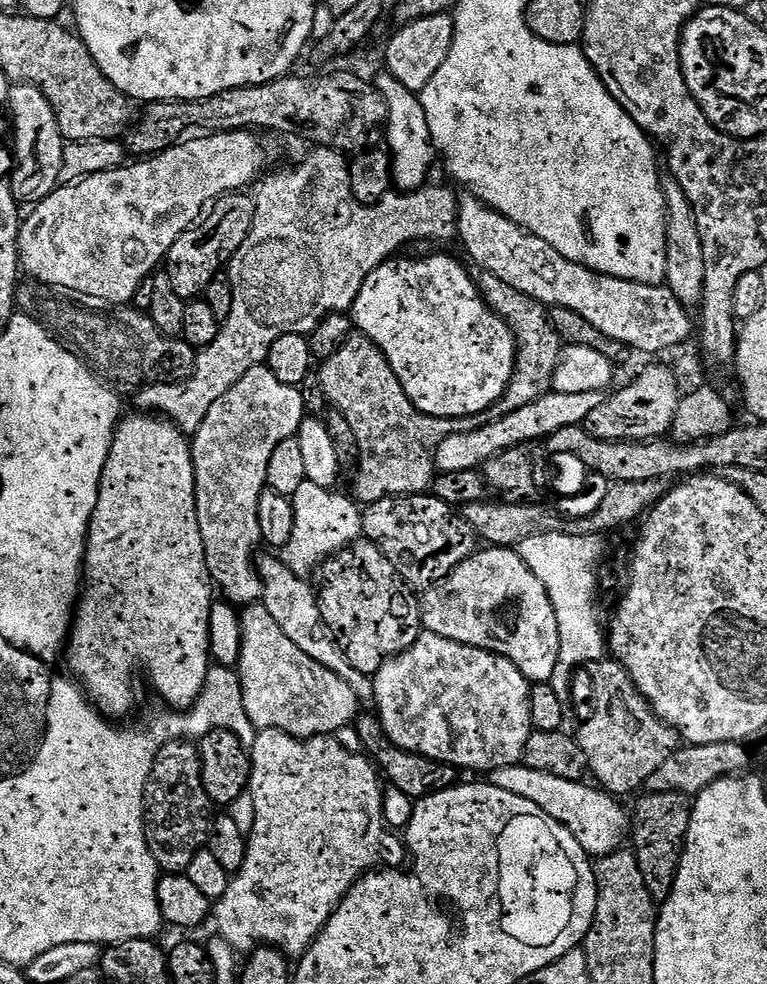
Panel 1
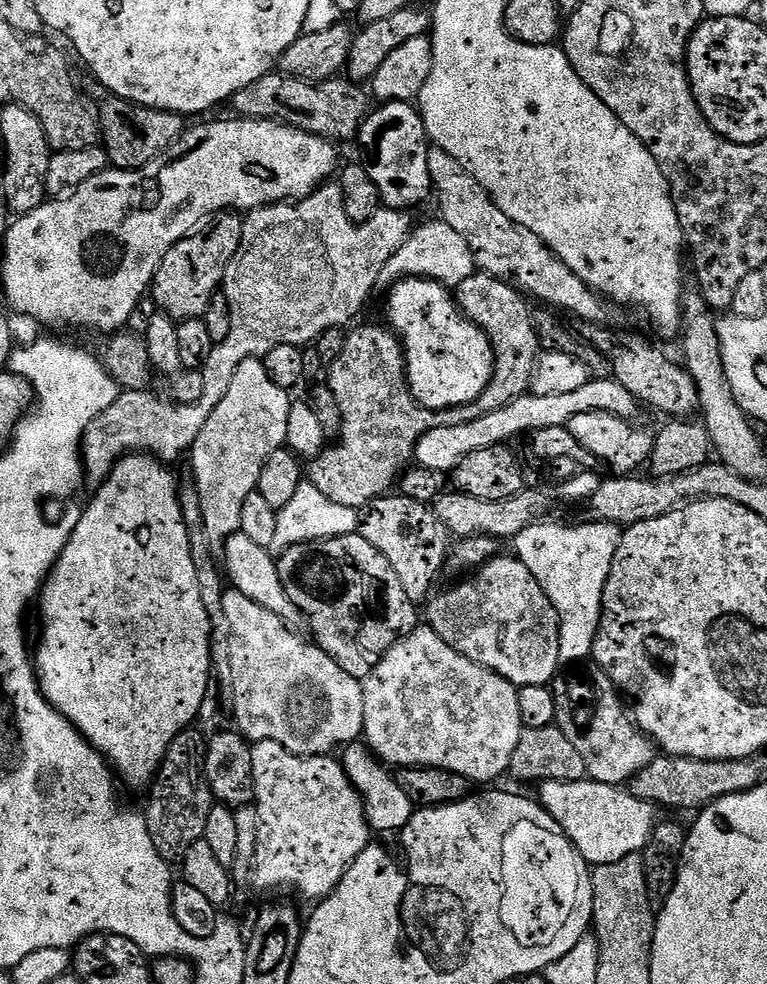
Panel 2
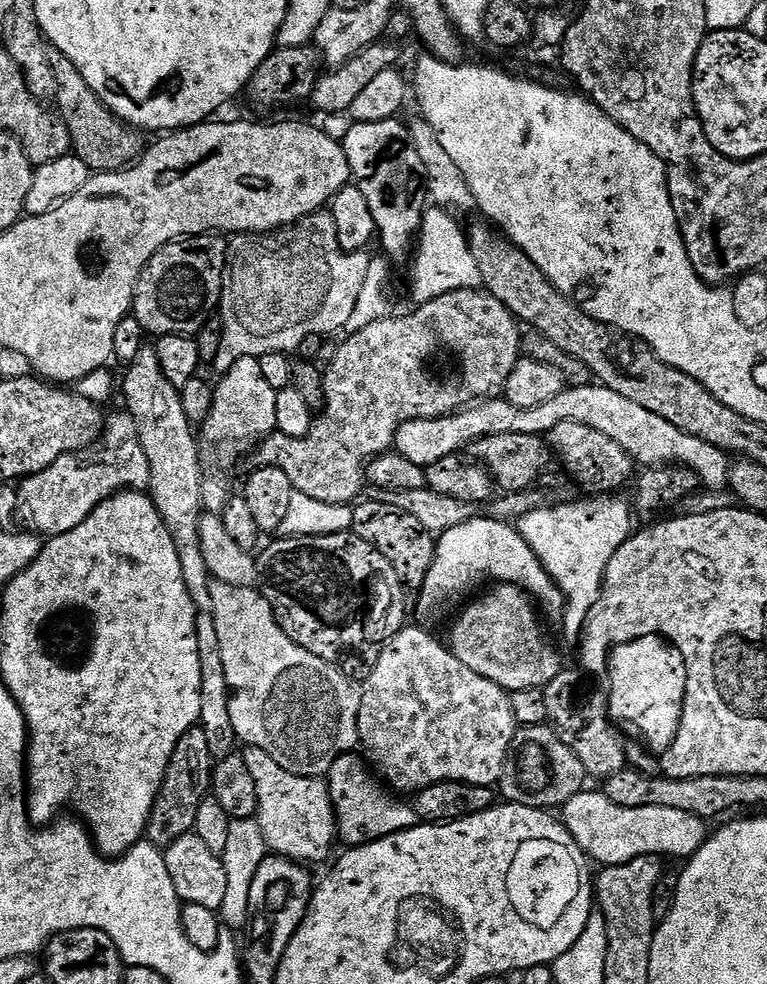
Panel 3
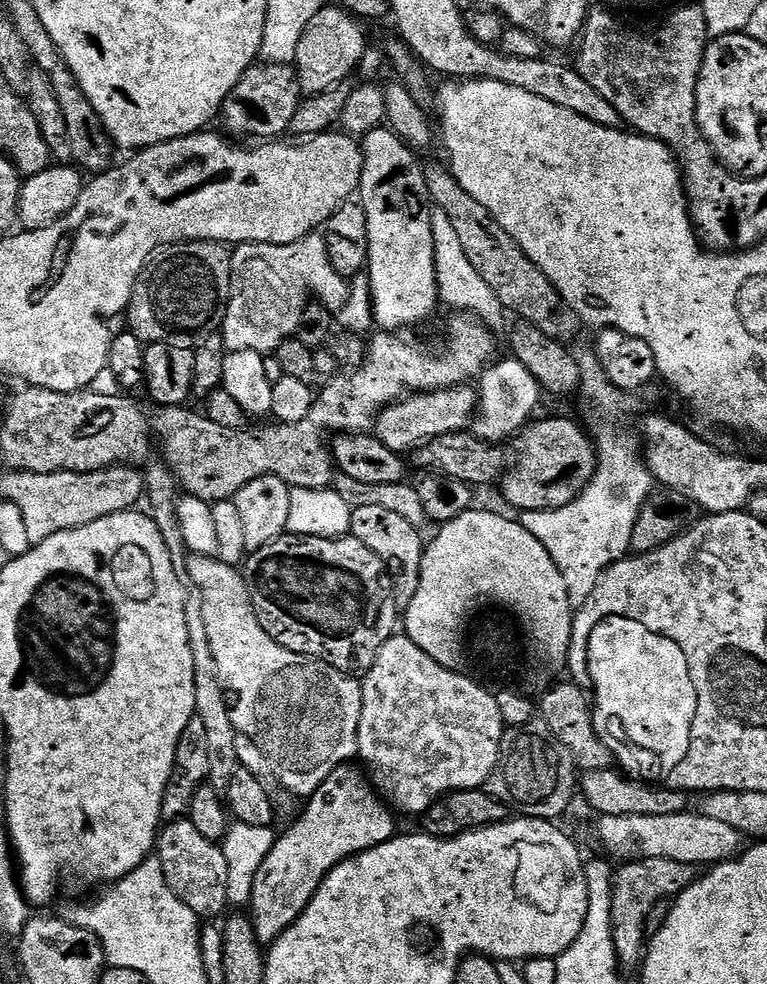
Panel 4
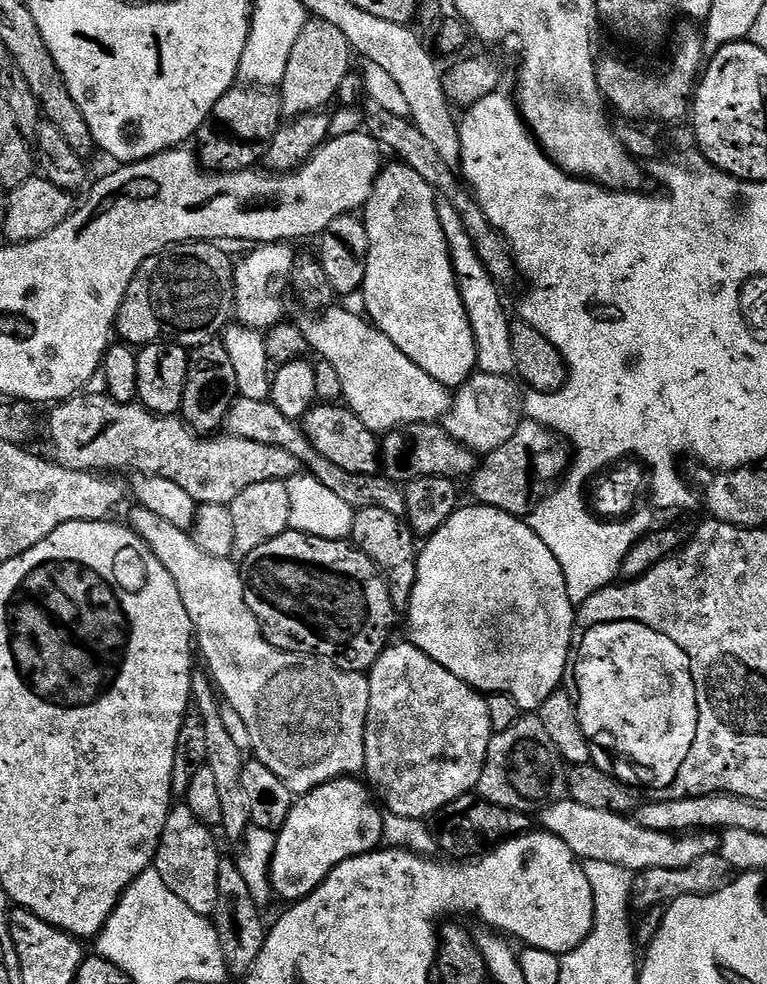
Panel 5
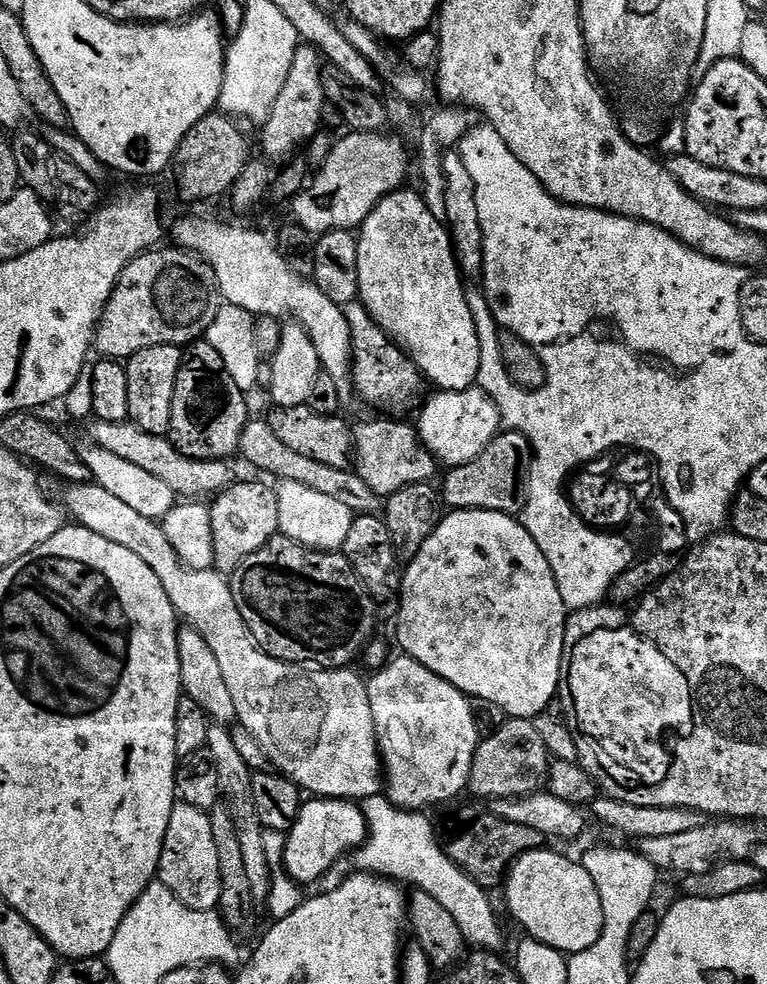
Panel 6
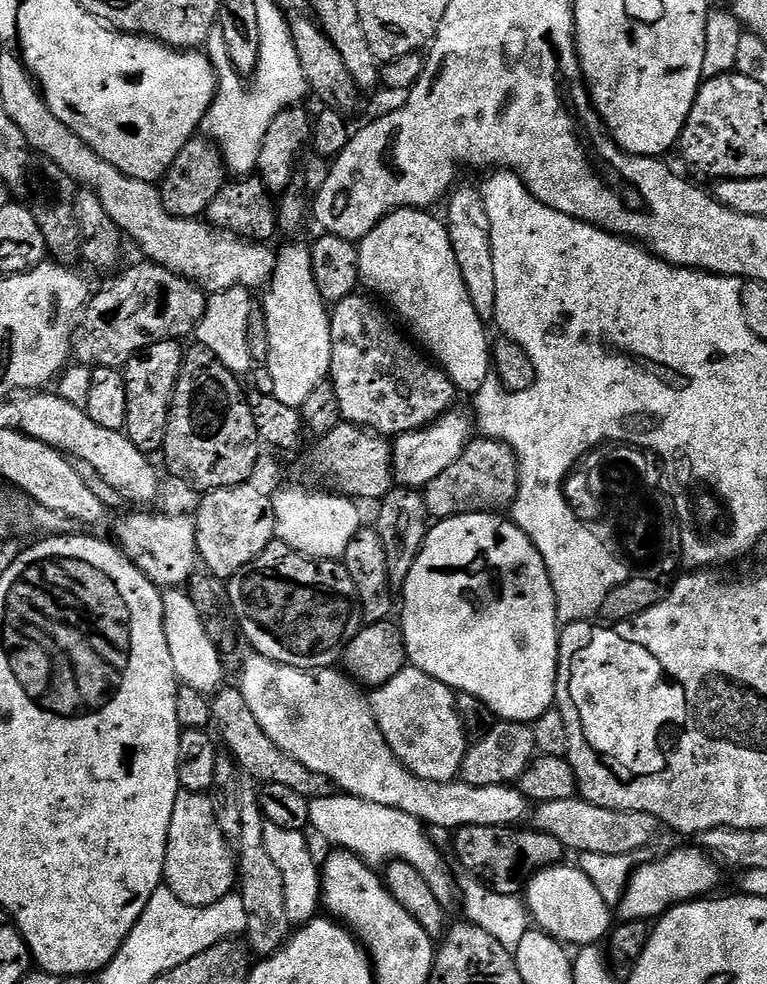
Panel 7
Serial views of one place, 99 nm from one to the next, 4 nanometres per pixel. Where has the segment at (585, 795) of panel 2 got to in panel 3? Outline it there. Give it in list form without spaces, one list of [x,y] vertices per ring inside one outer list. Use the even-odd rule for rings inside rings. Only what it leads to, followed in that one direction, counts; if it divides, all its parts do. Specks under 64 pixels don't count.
[[[600,790],[580,792],[562,805],[563,812],[562,823],[574,842],[578,842],[589,861],[597,860],[600,866],[625,864],[643,856],[687,858],[695,854],[710,835],[709,825],[694,814],[686,814],[686,810],[666,810],[666,806],[618,806]]]

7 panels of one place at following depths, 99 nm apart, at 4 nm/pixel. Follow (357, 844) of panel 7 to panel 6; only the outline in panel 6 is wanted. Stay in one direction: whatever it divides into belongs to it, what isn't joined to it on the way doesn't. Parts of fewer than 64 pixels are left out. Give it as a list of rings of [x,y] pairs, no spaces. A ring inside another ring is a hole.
[[[387,795],[370,796],[363,801],[364,817],[368,823],[368,838],[355,849],[356,868],[375,876],[391,878],[405,885],[416,884],[419,891],[442,902],[442,906],[462,926],[462,934],[473,949],[496,954],[504,944],[504,932],[496,917],[489,893],[478,882],[471,880],[445,852],[441,837],[436,837],[432,824],[420,810],[398,808]]]

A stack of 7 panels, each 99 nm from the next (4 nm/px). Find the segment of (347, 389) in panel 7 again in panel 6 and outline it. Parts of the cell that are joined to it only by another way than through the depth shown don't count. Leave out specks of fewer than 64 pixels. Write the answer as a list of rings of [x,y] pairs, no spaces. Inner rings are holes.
[[[345,304],[343,310],[352,335],[352,379],[358,392],[376,404],[389,404],[392,408],[404,408],[414,403],[420,387],[426,384],[419,366],[377,326],[375,318],[364,309],[363,304]]]

